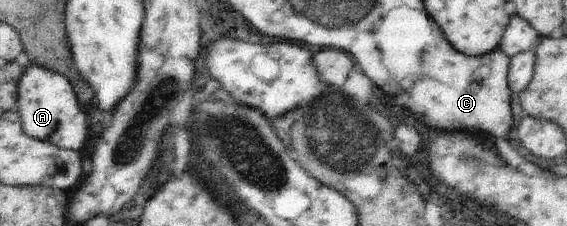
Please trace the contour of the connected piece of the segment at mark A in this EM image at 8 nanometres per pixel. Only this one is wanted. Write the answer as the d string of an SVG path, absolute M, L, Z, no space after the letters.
M31 63L19 82L16 109L21 117L23 132L31 138L49 142L73 152L77 152L87 140L89 126L87 126L85 110L79 107L79 101L71 83L58 72L32 66Z

